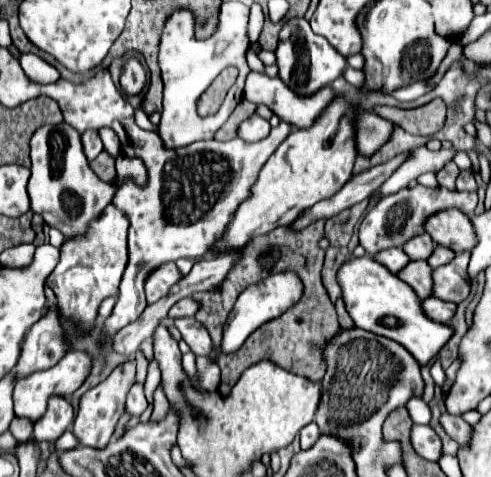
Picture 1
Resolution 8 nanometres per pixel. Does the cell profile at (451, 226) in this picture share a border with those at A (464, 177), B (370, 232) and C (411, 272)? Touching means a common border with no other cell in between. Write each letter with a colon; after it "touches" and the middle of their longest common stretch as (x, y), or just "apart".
A: apart
B: touches (439, 210)
C: apart

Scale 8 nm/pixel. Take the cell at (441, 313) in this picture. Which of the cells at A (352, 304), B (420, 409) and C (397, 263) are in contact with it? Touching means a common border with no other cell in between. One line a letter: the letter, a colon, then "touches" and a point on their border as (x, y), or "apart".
A: touches (427, 315)
B: apart
C: apart

